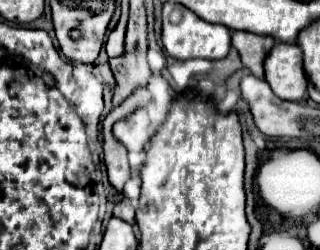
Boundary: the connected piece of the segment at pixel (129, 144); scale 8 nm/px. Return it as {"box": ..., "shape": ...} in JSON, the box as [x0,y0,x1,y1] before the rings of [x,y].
{"box":[114,109,150,151],"shape":[[[136,109],[126,119],[120,119],[114,123],[114,137],[122,141],[122,145],[128,151],[144,151],[148,139],[150,139],[150,121],[148,113],[144,109]]]}

